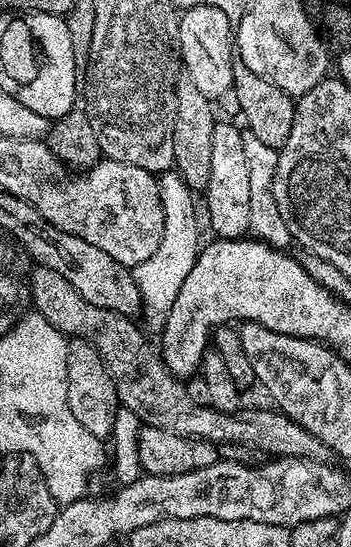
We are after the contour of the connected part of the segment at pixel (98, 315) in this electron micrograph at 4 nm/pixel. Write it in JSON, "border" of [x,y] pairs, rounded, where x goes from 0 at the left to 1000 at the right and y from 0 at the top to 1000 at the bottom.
{"border":[[[105,484],[88,495],[88,554],[103,574],[134,580],[157,601],[168,601],[188,616],[236,620],[254,627],[293,656],[305,675],[322,691],[322,702],[333,707],[333,733],[348,746],[370,750],[416,781],[442,784],[476,784],[476,792],[499,792],[547,803],[584,803],[595,810],[701,815],[704,821],[738,823],[758,835],[798,835],[806,839],[895,839],[912,846],[937,846],[943,826],[909,799],[897,799],[863,777],[852,777],[829,762],[801,757],[798,750],[778,751],[707,751],[689,748],[672,755],[618,751],[610,744],[570,744],[544,733],[533,720],[524,698],[490,686],[464,660],[456,640],[436,634],[413,622],[413,612],[387,598],[382,585],[365,576],[342,576],[316,565],[282,565],[282,558],[259,558],[259,550],[236,550],[225,536],[194,517],[182,506],[168,506],[157,492]]]}

